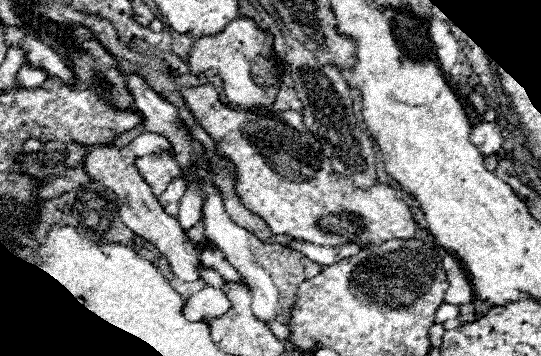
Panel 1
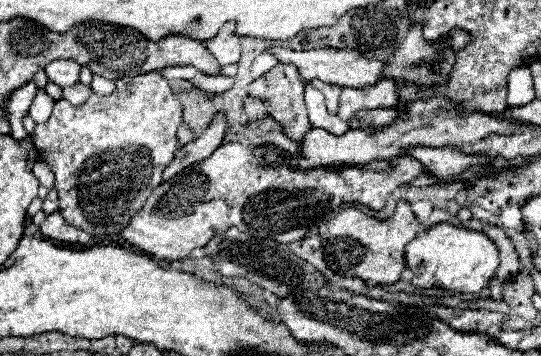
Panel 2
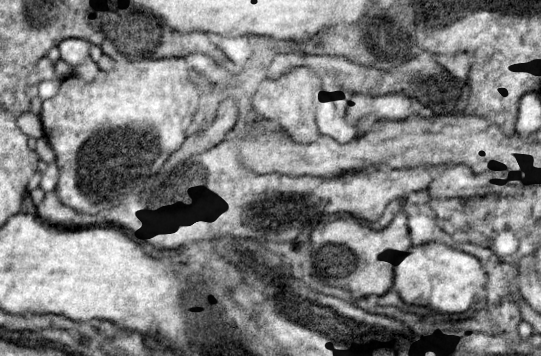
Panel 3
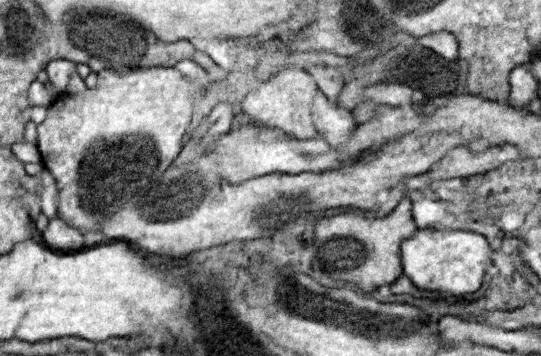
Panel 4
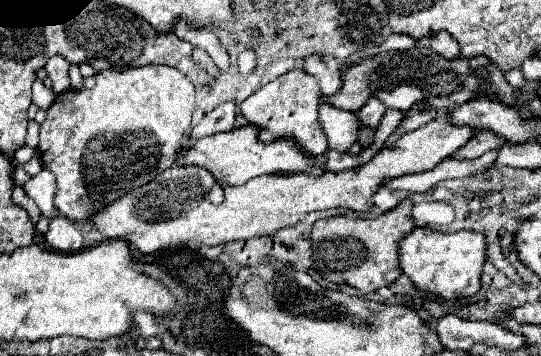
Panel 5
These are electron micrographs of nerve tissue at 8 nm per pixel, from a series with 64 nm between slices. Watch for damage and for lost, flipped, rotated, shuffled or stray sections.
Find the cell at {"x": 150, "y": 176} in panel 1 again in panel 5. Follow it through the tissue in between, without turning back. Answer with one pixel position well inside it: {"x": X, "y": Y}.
{"x": 406, "y": 95}

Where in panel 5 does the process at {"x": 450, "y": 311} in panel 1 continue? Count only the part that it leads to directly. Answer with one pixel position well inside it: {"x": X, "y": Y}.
{"x": 41, "y": 189}

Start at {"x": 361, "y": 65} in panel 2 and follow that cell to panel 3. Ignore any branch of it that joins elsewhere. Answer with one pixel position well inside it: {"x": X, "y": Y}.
{"x": 358, "y": 80}

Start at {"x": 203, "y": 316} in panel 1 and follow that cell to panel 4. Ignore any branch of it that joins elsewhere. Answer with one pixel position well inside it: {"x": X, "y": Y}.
{"x": 218, "y": 48}

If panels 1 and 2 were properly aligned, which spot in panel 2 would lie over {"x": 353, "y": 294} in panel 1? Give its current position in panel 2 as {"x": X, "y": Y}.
{"x": 131, "y": 149}

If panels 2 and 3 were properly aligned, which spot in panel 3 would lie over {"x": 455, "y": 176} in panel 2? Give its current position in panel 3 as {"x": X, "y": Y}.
{"x": 454, "y": 196}

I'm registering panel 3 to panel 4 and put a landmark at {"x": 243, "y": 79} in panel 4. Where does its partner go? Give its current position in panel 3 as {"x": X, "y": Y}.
{"x": 254, "y": 77}

